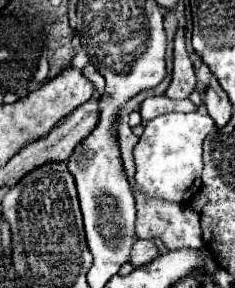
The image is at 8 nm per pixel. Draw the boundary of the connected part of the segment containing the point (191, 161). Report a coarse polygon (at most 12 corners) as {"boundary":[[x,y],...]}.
{"boundary":[[206,111],[148,121],[134,147],[140,191],[188,203],[202,185]]}

